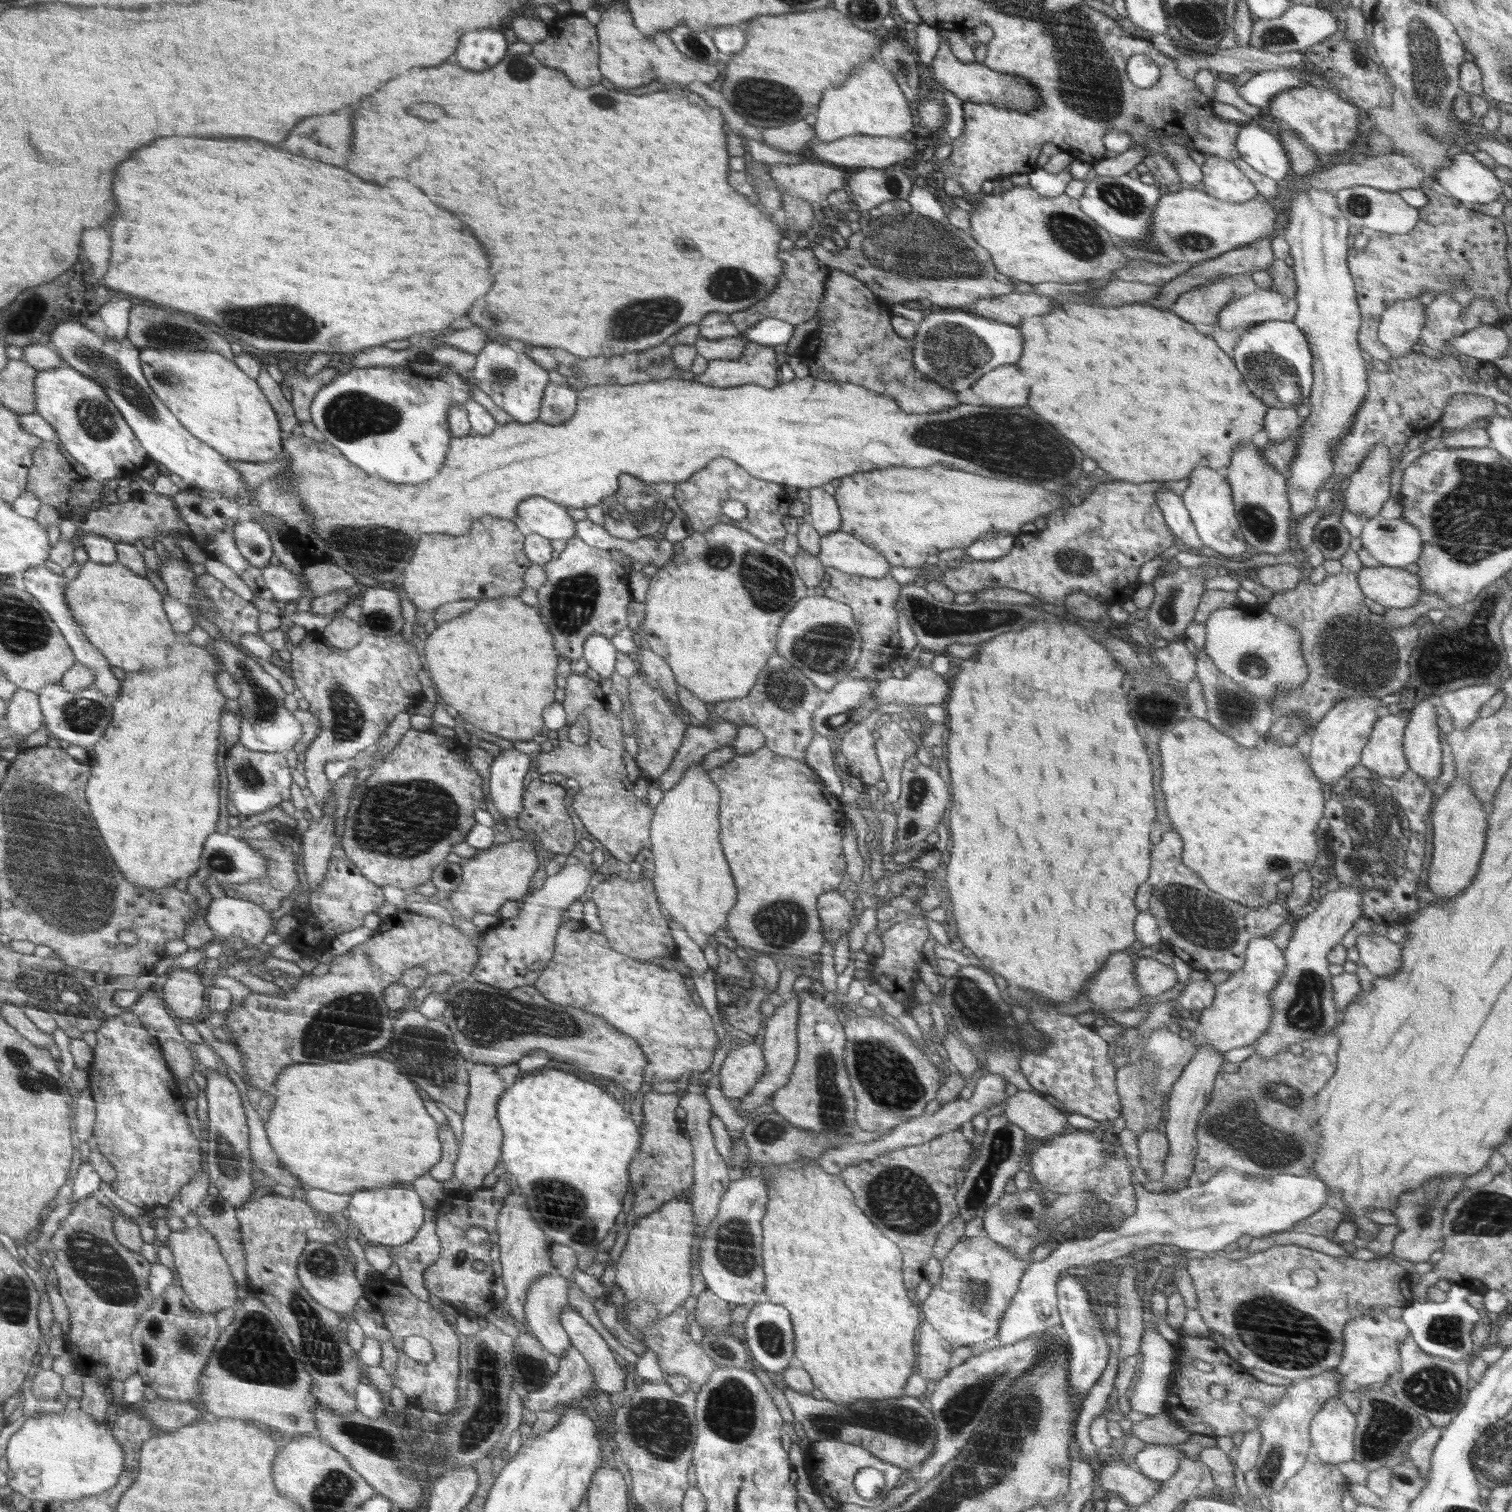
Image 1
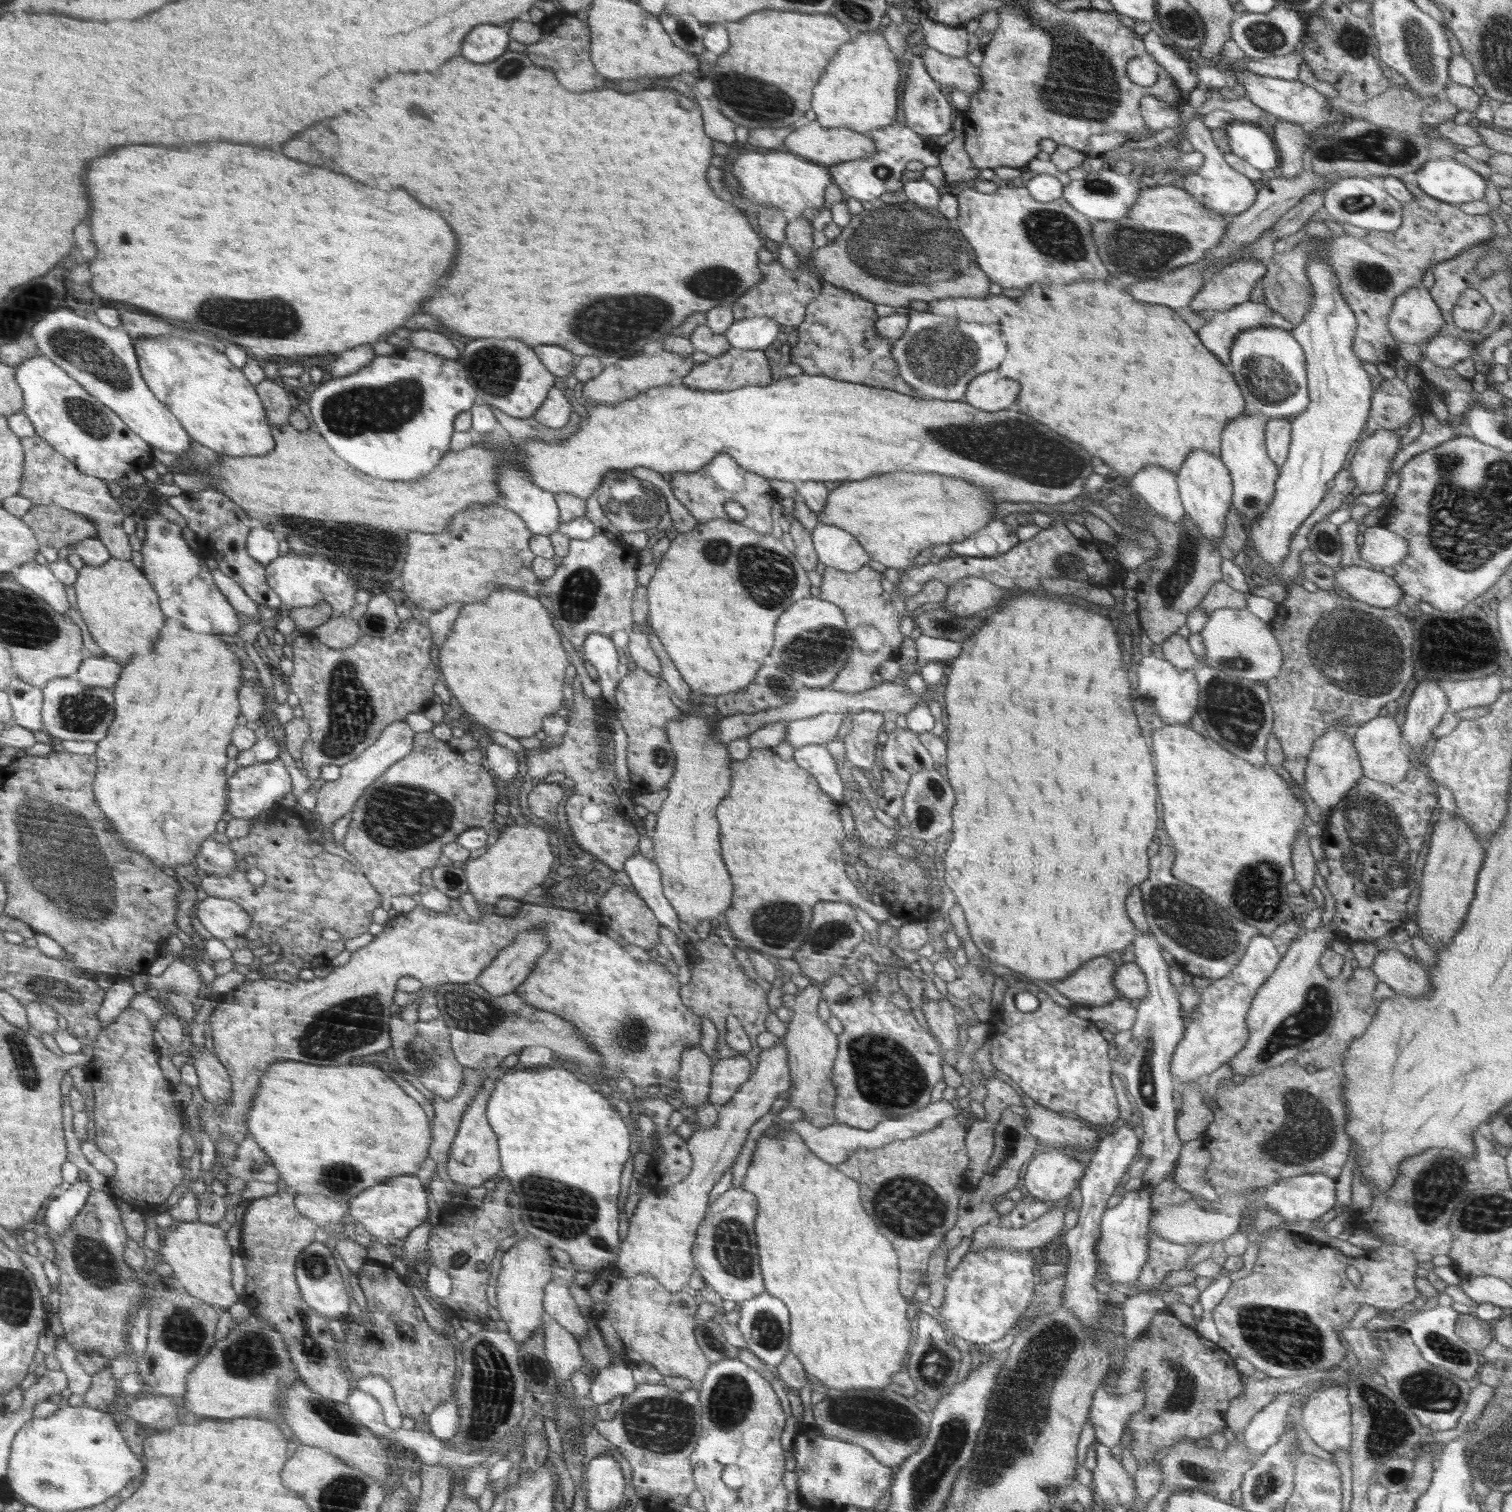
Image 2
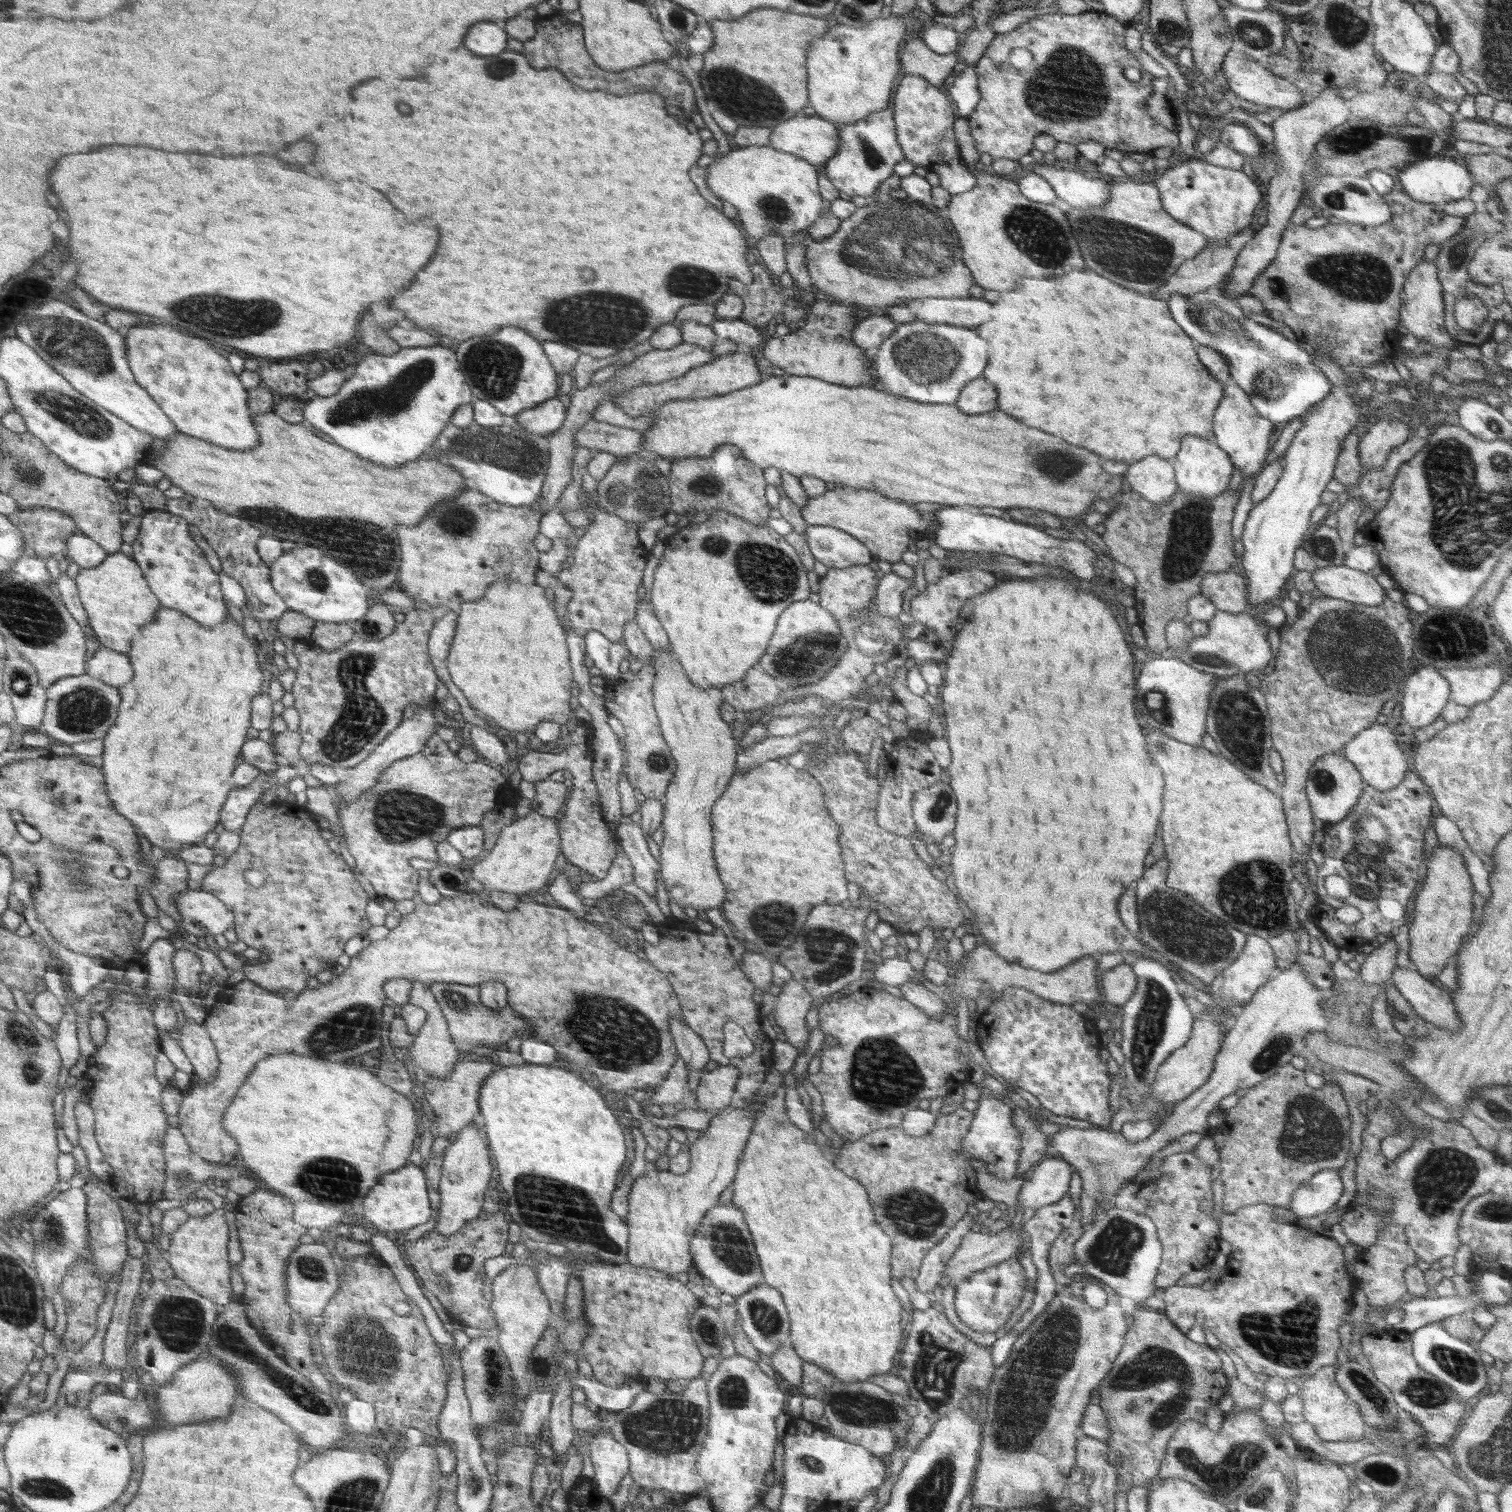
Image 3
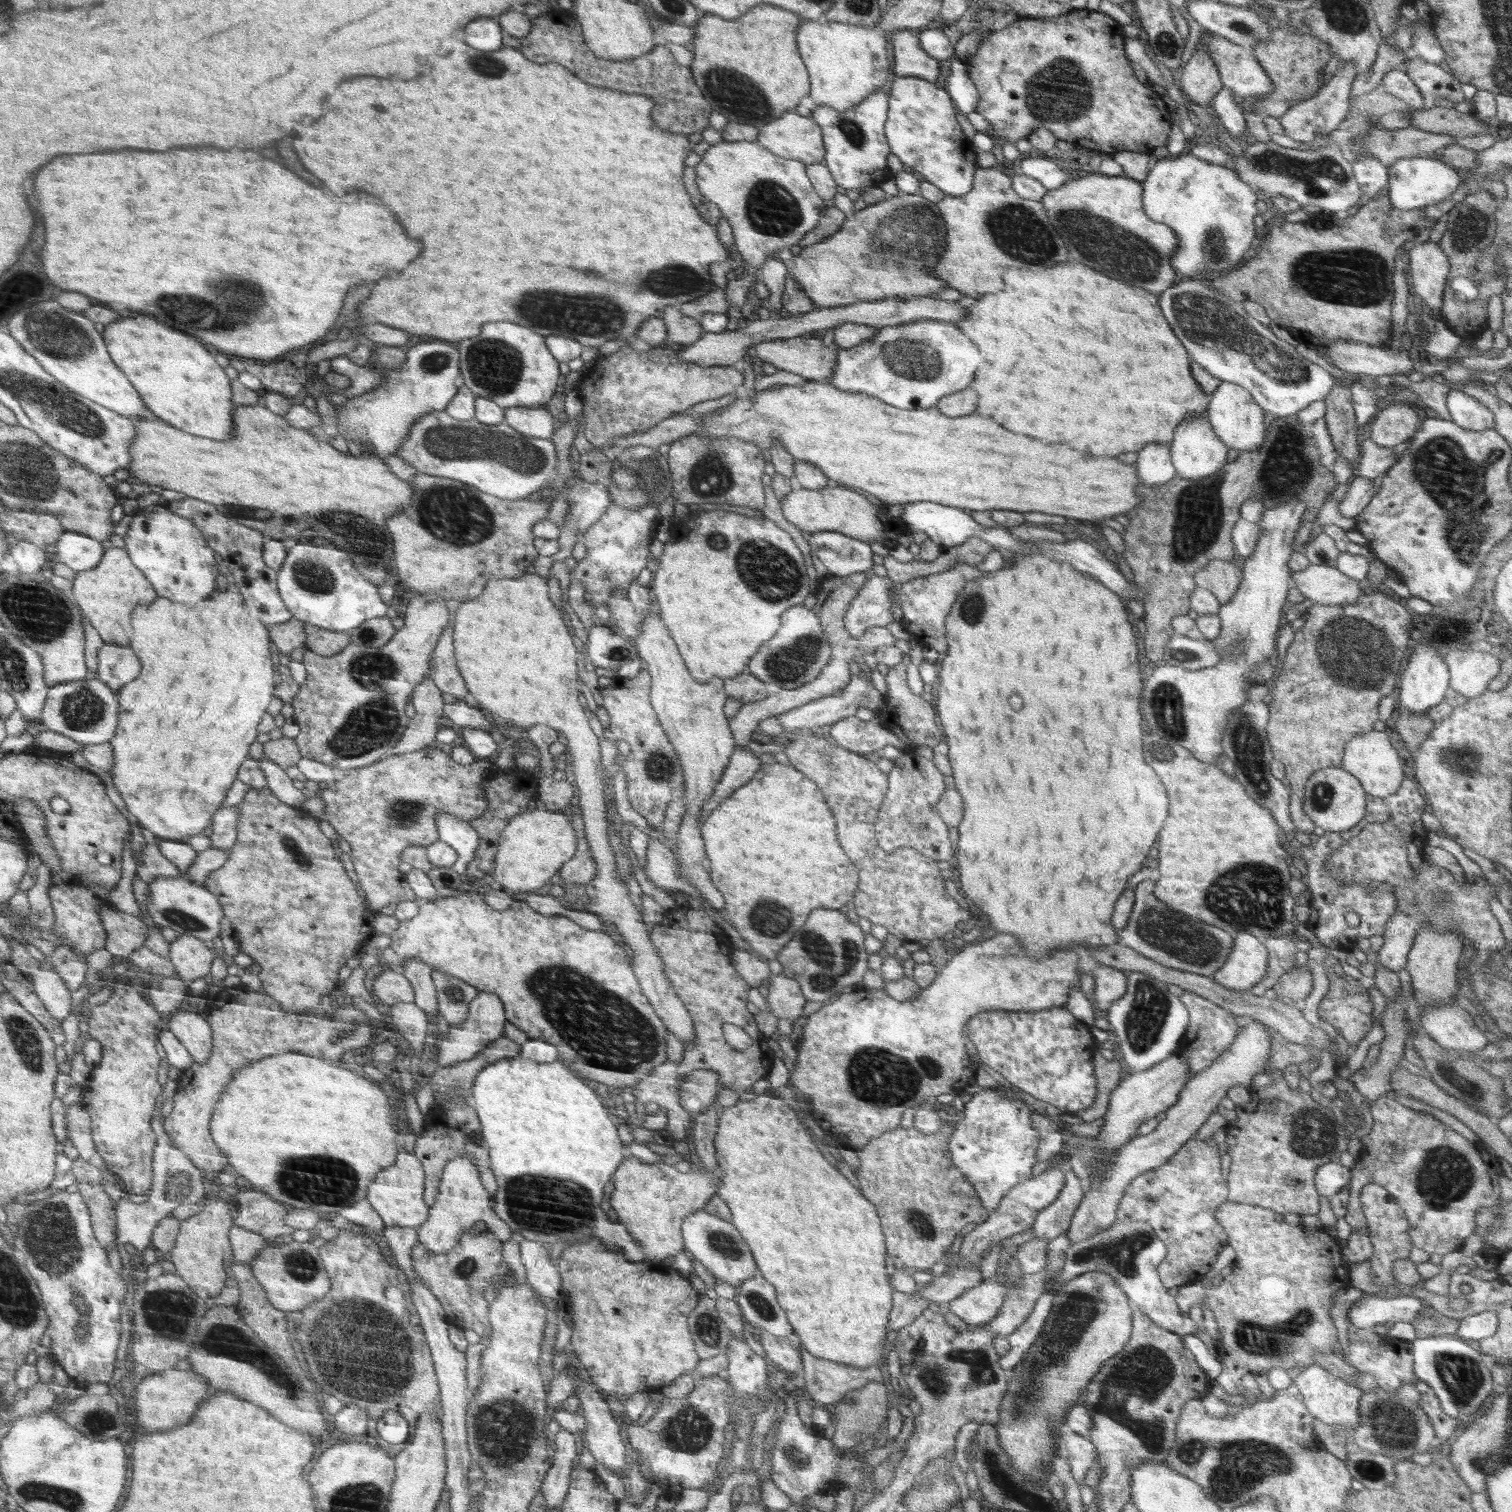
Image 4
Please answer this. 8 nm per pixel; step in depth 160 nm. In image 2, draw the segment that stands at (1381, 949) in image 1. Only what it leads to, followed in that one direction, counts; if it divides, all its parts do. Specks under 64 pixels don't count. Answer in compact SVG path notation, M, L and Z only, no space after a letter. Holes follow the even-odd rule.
M1394 949L1379 951L1370 968L1380 982L1386 982L1397 994L1405 994L1408 998L1427 998L1433 991L1424 966L1417 960L1409 959L1400 951Z

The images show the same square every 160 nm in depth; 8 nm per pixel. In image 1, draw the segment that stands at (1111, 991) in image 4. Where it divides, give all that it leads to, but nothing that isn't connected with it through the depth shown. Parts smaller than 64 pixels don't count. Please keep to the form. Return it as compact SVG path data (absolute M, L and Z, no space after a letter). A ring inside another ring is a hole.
M1154 956L1136 958L1134 974L1139 989L1155 997L1177 984L1176 971L1160 963Z

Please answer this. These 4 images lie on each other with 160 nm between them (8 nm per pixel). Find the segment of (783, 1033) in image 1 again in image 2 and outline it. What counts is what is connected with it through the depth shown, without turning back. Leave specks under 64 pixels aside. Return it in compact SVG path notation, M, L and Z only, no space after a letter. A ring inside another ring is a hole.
M782 1040L781 1044L776 1044L768 1050L760 1050L759 1065L752 1072L752 1076L737 1090L732 1100L722 1106L718 1106L718 1120L716 1124L709 1129L700 1128L700 1130L696 1130L689 1138L689 1149L692 1151L693 1157L693 1168L689 1176L680 1184L674 1185L672 1189L666 1189L665 1191L651 1189L639 1200L633 1211L633 1216L629 1218L629 1230L626 1240L622 1242L620 1254L618 1254L615 1262L616 1270L624 1278L650 1274L656 1282L660 1283L664 1290L670 1291L672 1294L682 1291L682 1288L688 1284L690 1274L694 1272L694 1266L696 1265L696 1263L692 1262L693 1254L690 1254L690 1250L693 1250L692 1244L696 1244L697 1230L701 1226L700 1222L703 1221L704 1214L707 1214L708 1196L710 1196L714 1184L736 1162L736 1158L738 1158L738 1154L740 1154L740 1150L744 1146L744 1140L748 1136L750 1126L769 1112L772 1108L772 1102L780 1096L781 1092L787 1091L791 1087L791 1080L792 1070L788 1065L788 1050L784 1040Z

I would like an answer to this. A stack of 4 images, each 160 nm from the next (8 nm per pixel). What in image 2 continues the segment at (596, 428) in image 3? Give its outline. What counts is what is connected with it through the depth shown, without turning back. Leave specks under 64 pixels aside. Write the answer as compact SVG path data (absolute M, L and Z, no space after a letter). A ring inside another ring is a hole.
M491 406L490 410L496 416L497 423L502 424L504 430L516 441L542 440L544 442L559 442L559 440L565 440L565 438L574 434L580 427L580 418L576 416L576 412L572 412L570 422L564 428L554 429L539 424L533 417L526 419L513 418L495 406Z

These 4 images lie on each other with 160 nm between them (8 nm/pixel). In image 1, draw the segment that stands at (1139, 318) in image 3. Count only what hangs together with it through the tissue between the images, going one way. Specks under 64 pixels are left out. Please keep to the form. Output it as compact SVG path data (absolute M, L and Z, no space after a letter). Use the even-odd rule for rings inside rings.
M1079 287L1067 290L1062 293L1064 304L1054 306L1044 316L1022 320L1026 322L1026 326L1022 324L1026 350L1016 366L1040 374L1034 390L1030 390L1028 406L1040 410L1042 418L1054 422L1066 438L1078 442L1078 446L1086 450L1086 456L1094 458L1098 466L1116 480L1162 484L1164 481L1188 479L1196 466L1224 470L1230 464L1232 449L1251 441L1256 432L1263 430L1269 407L1247 389L1235 362L1217 347L1209 330L1143 302L1104 308L1076 296Z

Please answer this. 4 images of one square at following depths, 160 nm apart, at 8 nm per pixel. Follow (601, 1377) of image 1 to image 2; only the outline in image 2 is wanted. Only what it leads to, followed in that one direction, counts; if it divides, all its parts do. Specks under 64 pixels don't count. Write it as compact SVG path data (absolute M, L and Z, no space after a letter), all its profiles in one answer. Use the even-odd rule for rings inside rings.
M556 1280L546 1286L545 1310L548 1317L571 1332L575 1338L587 1335L589 1326L587 1318L579 1312L579 1307L570 1294L568 1286Z

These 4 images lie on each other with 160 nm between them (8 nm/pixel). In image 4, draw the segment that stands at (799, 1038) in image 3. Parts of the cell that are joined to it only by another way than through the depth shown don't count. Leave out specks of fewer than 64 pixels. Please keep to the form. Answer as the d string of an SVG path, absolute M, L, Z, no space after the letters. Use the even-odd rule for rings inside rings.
M778 970L770 977L767 991L768 1012L778 1019L797 1020L802 1014L802 1008L806 1006L806 997L795 979Z

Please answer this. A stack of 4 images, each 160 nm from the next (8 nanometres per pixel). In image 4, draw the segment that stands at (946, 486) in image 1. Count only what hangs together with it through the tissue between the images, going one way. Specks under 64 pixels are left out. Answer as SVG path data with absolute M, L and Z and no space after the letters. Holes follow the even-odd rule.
M840 484L837 487L826 486L820 490L794 487L781 500L781 509L784 518L797 526L805 535L832 530L864 542L880 542L886 548L892 549L899 544L898 538L901 534L910 532L901 517L892 517L886 513L883 504L874 505L864 495Z

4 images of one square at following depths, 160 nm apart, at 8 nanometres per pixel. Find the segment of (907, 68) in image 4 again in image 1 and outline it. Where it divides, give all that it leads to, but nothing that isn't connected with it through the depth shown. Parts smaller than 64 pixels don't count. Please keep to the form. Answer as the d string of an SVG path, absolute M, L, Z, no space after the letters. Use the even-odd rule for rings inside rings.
M940 40L939 49L931 62L930 72L941 90L953 92L963 101L986 103L1019 111L1033 111L1035 106L1041 105L1041 94L1026 81L1026 78L992 70L985 62L962 62L952 54L947 40Z

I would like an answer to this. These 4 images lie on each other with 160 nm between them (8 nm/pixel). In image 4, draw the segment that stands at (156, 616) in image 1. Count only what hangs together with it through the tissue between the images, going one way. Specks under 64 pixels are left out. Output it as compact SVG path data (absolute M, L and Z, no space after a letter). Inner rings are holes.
M113 546L108 547L101 565L76 575L73 591L74 598L92 624L101 632L104 640L119 645L130 645L130 640L133 640L133 616L139 606L160 598L157 587L136 566L129 550Z

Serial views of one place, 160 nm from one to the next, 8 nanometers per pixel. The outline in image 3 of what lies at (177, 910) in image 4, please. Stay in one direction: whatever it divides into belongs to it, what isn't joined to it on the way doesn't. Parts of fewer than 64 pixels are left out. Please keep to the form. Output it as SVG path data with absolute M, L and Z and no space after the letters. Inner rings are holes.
M204 889L182 891L176 898L182 920L182 930L198 938L223 934L232 928L236 915L216 896Z

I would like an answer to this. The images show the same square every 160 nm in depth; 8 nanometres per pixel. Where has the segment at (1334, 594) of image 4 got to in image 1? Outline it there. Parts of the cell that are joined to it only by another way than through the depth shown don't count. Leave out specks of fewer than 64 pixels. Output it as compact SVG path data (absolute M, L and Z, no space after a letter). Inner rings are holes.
M1362 567L1357 581L1366 597L1386 609L1408 608L1424 593L1417 573L1408 573L1403 567Z

